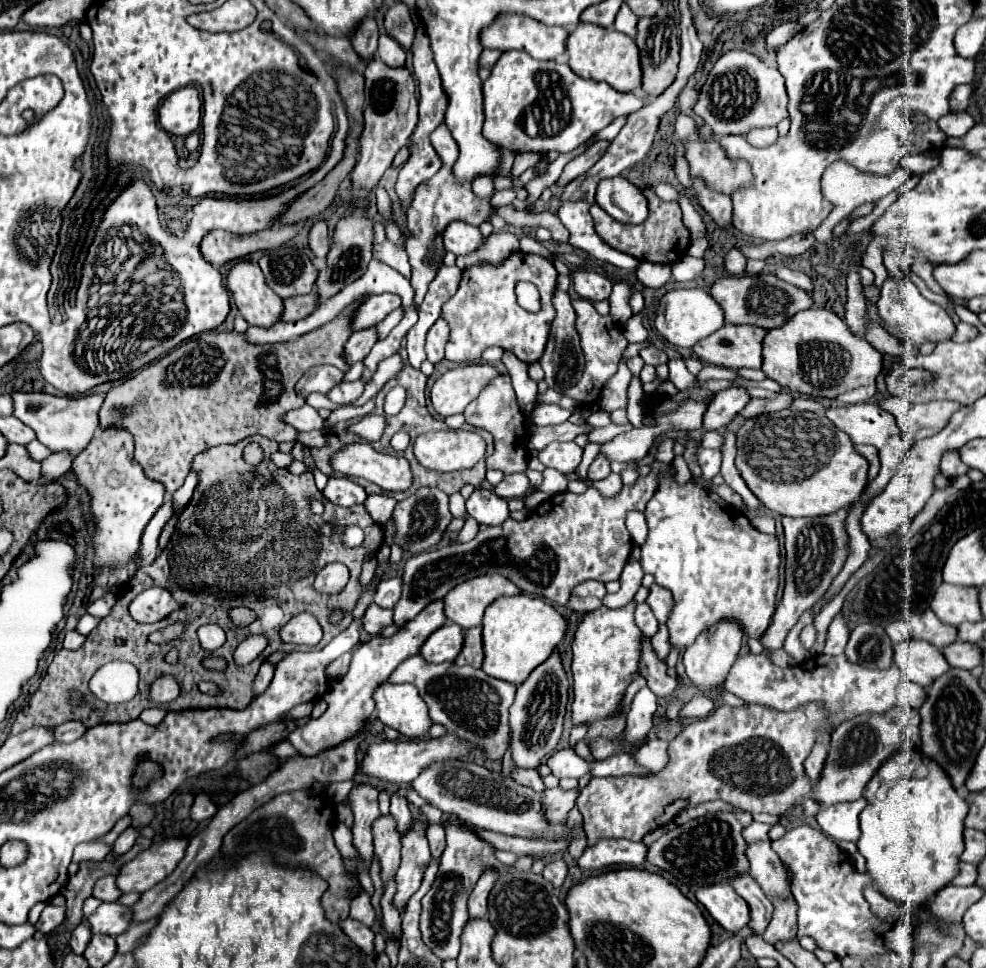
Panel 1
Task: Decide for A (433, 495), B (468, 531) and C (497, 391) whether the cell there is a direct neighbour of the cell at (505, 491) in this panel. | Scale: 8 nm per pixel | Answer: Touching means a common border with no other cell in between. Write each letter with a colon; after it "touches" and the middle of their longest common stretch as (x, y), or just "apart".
A: apart
B: apart
C: touches (513, 473)

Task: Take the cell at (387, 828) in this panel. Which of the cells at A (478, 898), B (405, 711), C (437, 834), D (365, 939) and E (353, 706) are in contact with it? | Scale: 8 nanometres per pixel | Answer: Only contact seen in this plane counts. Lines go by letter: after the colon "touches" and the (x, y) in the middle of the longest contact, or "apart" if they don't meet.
A: apart
B: apart
C: apart
D: apart
E: apart

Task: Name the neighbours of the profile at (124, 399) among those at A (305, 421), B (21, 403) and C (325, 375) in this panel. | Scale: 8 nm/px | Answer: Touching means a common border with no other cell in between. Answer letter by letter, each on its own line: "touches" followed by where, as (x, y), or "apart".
A: touches (286, 412)
B: touches (99, 411)
C: touches (310, 368)

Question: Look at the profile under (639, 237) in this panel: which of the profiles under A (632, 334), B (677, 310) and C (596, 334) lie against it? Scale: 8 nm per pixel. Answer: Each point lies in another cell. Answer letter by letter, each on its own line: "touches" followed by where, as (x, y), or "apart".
A: apart
B: apart
C: apart

